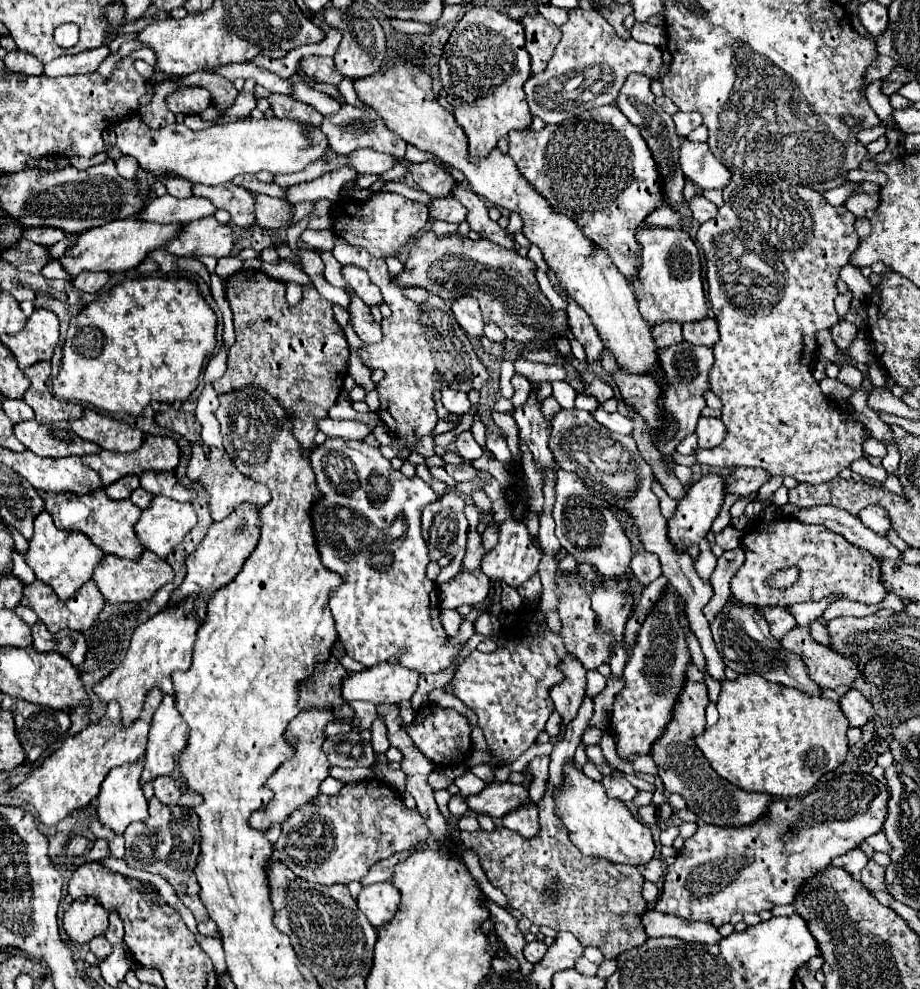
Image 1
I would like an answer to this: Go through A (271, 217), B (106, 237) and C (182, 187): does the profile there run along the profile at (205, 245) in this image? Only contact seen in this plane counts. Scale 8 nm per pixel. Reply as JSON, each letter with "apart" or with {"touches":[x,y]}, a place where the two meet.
{"A":"apart","B":{"touches":[174,238]},"C":"apart"}

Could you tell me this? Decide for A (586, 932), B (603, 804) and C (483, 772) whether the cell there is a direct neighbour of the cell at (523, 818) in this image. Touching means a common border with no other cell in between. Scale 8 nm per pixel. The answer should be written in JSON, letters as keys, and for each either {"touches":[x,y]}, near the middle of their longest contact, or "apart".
{"A":{"touches":[522,835]},"B":"apart","C":"apart"}

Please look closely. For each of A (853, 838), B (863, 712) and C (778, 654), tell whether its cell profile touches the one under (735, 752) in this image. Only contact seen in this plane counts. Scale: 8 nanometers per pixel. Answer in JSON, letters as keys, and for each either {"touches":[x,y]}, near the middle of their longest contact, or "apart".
{"A":{"touches":[793,796]},"B":{"touches":[843,714]},"C":{"touches":[780,683]}}

